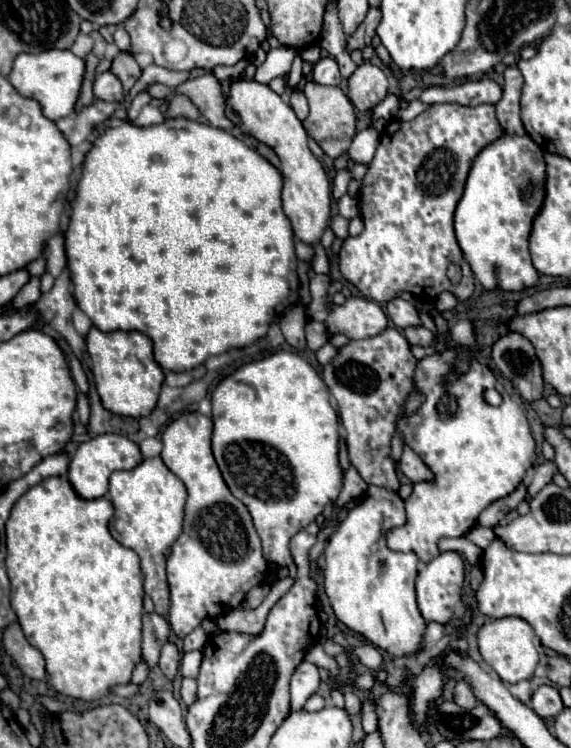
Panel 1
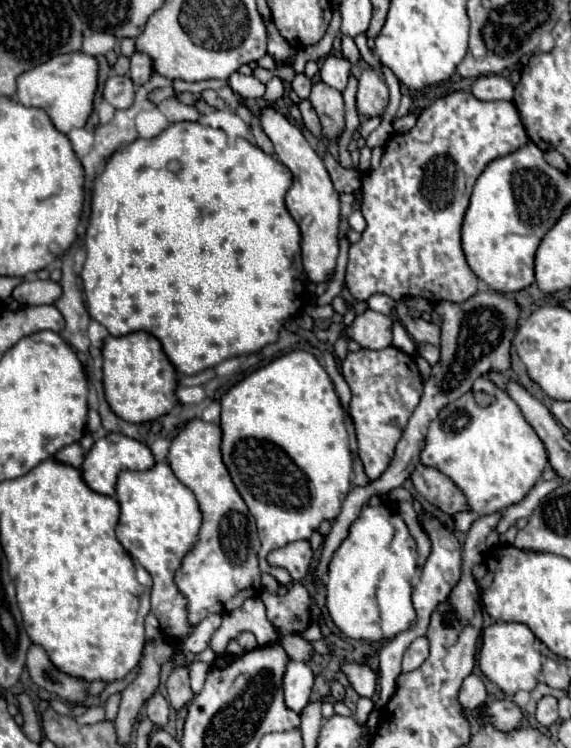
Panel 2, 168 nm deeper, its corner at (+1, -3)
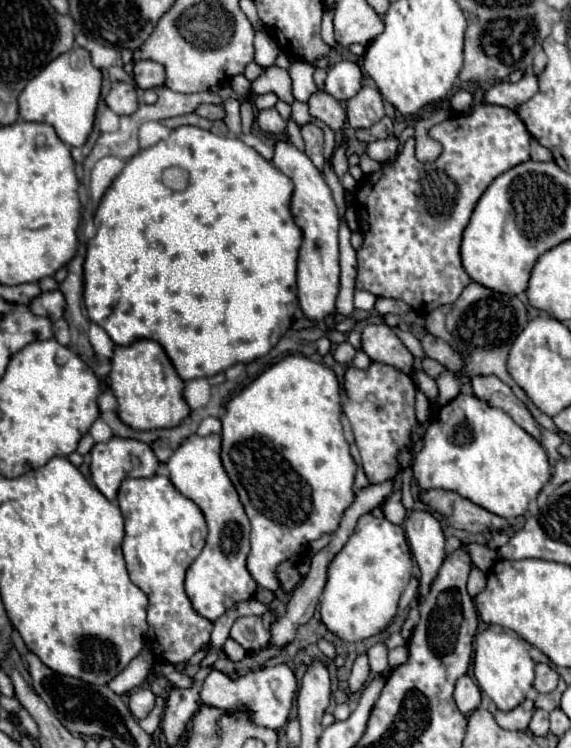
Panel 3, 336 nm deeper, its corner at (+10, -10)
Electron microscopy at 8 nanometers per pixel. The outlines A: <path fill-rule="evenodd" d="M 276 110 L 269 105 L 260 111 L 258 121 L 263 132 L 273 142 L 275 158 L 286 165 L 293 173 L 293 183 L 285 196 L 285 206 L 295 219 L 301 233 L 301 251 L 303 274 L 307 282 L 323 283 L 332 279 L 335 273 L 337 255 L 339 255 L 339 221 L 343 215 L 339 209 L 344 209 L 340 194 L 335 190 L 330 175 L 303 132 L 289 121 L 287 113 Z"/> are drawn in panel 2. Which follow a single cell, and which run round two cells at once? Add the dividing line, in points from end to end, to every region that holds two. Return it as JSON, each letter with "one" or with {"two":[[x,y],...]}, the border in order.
{"A":"one"}

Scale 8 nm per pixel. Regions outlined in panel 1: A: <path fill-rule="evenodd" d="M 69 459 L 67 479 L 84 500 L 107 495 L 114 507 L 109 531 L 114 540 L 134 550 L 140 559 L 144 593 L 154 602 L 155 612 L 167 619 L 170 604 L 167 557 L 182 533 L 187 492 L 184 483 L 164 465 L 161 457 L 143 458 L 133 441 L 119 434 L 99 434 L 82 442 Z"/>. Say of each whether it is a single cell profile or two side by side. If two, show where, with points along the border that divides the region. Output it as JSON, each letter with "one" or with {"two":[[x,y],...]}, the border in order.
{"A":{"two":[[143,458],[130,469],[115,470],[108,478],[107,494]]}}

